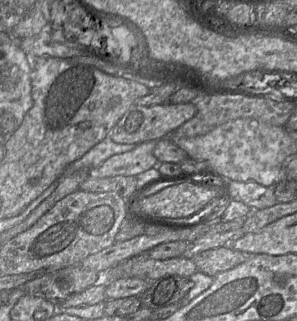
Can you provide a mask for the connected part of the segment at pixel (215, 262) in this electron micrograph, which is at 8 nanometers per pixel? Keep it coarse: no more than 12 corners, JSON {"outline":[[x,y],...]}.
{"outline":[[230,245],[192,258],[197,270],[214,278],[253,258]]}

